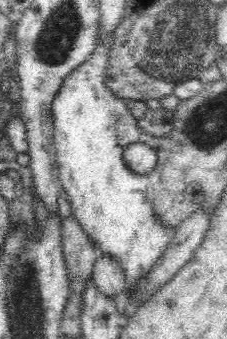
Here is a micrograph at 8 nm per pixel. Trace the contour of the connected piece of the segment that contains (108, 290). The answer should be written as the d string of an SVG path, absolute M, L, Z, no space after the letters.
M98 255L91 276L95 286L107 298L113 299L115 295L126 289L125 272L117 264L117 260L109 255Z

